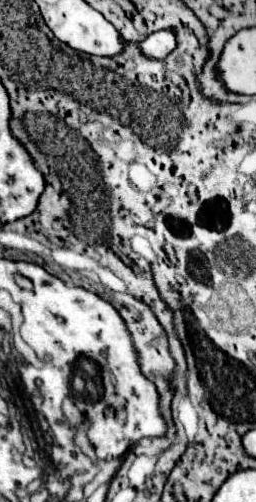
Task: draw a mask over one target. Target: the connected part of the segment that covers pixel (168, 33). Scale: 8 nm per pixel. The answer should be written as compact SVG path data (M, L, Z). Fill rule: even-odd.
M160 30L160 32L150 34L150 36L140 44L140 48L142 48L142 52L144 52L148 58L162 60L164 56L168 56L168 54L176 48L176 38L174 38L172 30Z

